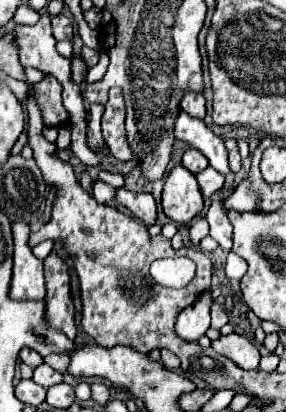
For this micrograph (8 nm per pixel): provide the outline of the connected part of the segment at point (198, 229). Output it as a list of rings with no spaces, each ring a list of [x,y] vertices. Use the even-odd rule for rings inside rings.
[[[198,219],[192,223],[190,227],[190,241],[196,247],[200,243],[200,239],[204,239],[208,235],[208,221],[206,219]]]

